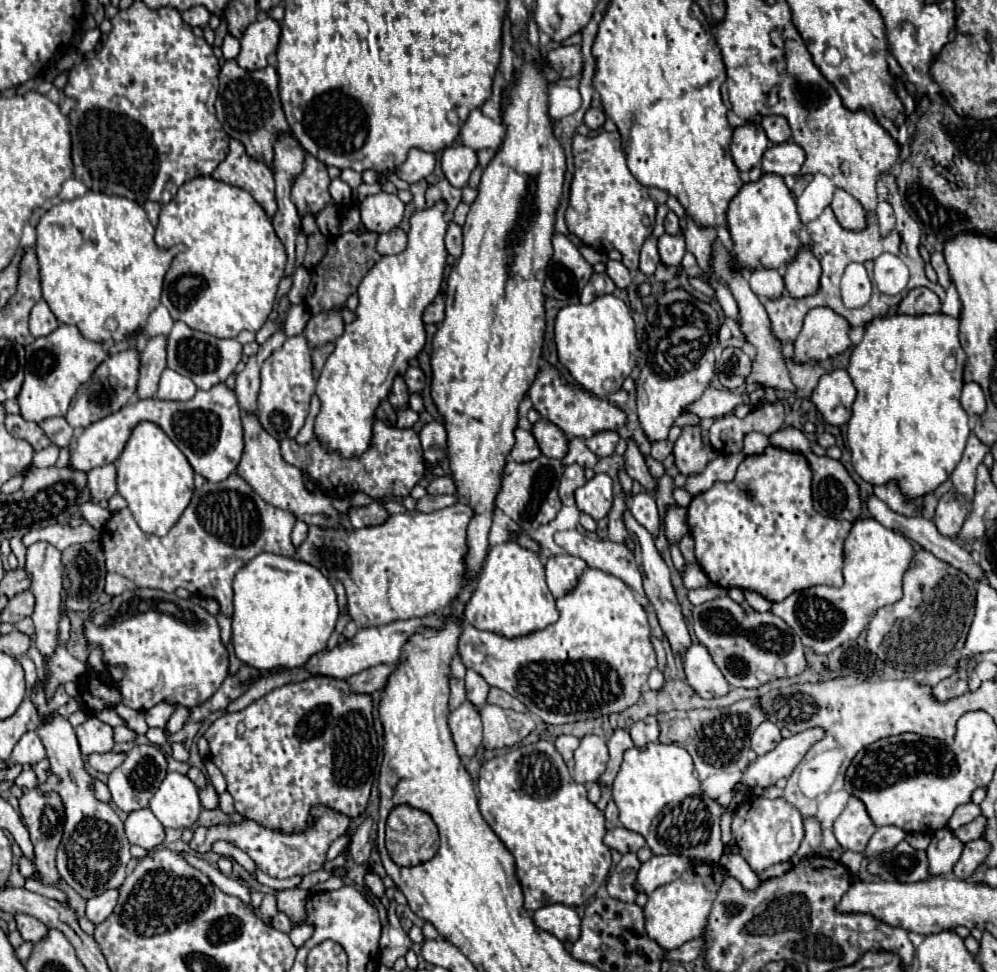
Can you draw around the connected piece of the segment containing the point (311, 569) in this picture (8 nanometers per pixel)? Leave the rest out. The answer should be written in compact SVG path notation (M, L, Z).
M258 554L234 578L232 642L236 656L256 670L298 668L326 648L340 608L330 580L312 564L280 554Z

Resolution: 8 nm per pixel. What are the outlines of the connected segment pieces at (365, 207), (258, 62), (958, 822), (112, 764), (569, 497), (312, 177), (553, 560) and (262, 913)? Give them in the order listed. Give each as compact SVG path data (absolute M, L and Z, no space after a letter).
M378 192L374 196L364 198L358 204L362 224L366 230L382 234L396 228L404 218L404 202L396 194Z
M260 16L256 22L252 22L240 44L240 54L238 54L238 64L246 70L258 70L268 64L268 56L276 52L280 38L280 24L270 18L270 16Z
M974 802L962 804L962 806L958 806L958 810L954 812L954 816L952 816L950 822L946 824L946 828L956 830L956 828L960 828L960 826L972 822L976 816L980 816L980 806L978 806L978 804L974 804Z
M106 752L106 754L92 754L92 756L88 756L88 762L98 772L110 774L116 766L120 766L124 762L124 758L126 758L126 752Z
M566 466L560 482L560 500L564 506L574 506L574 490L586 482L582 466Z
M306 152L304 170L298 176L294 176L292 192L290 192L292 202L298 208L298 214L300 216L318 214L322 208L330 206L332 196L328 192L328 186L330 186L330 178L326 166Z
M566 552L550 556L546 562L546 580L554 598L562 598L572 592L584 570L586 562L582 562L582 558L574 558Z
M266 894L266 896L264 896L264 902L262 902L260 910L258 910L260 920L266 922L266 924L270 924L270 920L272 920L276 914L278 914L278 908L276 908L276 902L274 902L274 894Z

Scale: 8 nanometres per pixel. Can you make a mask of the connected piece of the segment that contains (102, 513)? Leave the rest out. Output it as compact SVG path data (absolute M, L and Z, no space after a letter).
M91 502L82 504L82 506L80 506L80 512L88 523L98 530L104 528L104 524L106 524L108 518L111 516L111 513L108 510Z

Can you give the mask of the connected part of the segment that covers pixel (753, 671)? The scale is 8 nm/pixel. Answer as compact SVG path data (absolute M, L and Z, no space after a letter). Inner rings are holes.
M728 596L694 608L694 634L708 648L728 684L736 688L758 688L778 678L802 674L806 668L802 640L782 618L770 612L746 612Z

